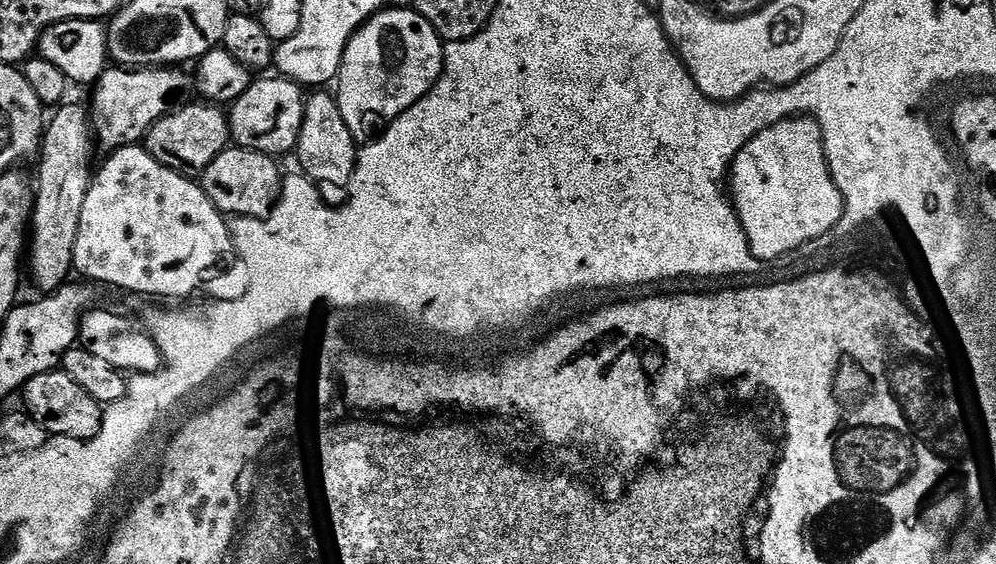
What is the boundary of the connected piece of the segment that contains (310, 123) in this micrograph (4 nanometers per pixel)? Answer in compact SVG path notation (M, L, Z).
M316 90L307 97L304 106L304 121L300 141L294 149L294 156L300 159L303 175L309 181L329 184L332 188L347 189L357 164L358 142L350 134L342 118L342 110L336 105L335 95L328 90Z

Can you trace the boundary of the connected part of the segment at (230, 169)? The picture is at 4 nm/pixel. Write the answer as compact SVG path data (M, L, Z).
M229 146L206 166L206 170L199 173L198 183L205 194L214 202L214 206L225 217L248 217L250 219L264 219L270 216L272 208L282 195L282 171L275 159L258 150L246 150Z

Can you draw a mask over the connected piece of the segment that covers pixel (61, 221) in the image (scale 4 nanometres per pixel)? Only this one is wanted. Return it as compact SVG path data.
M65 103L57 107L47 121L42 137L38 161L40 160L40 173L34 176L34 207L30 217L30 256L32 252L32 276L41 288L41 293L51 294L69 283L74 269L74 242L78 238L78 222L82 222L82 206L86 206L86 194L92 184L94 164L92 168L92 144L94 148L94 124L90 119L87 107L80 104Z

